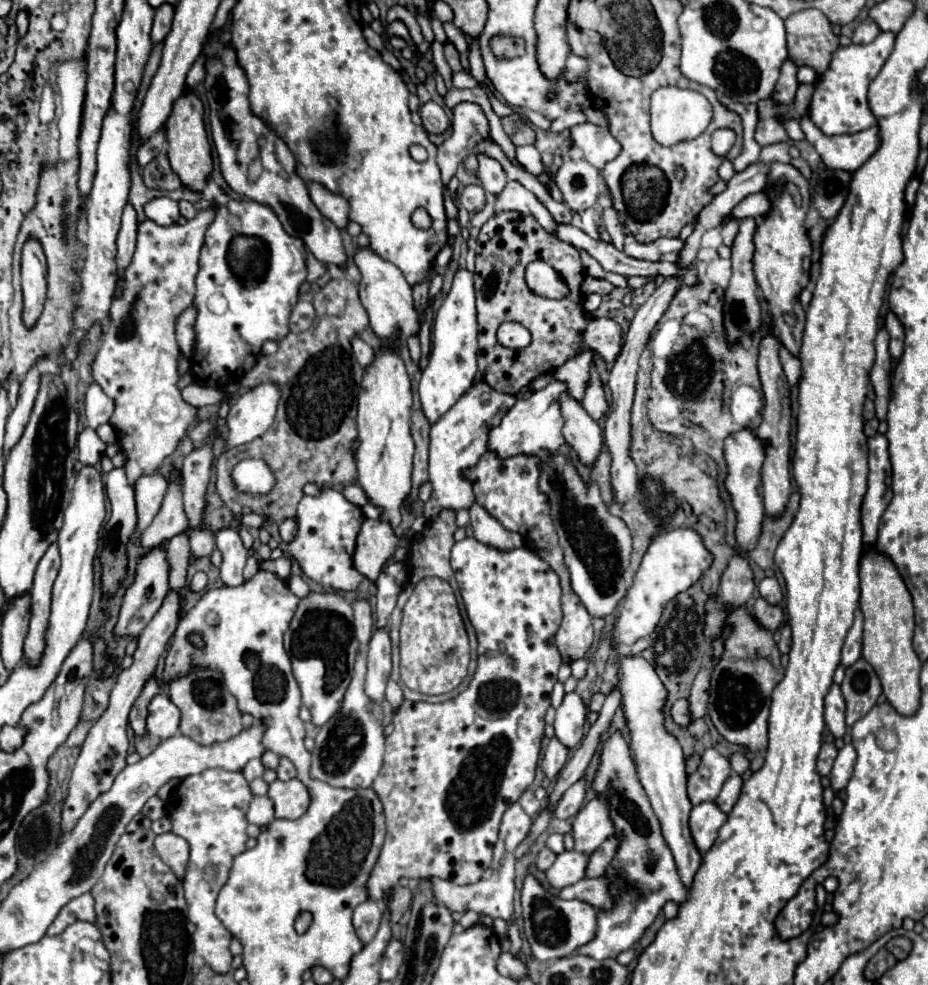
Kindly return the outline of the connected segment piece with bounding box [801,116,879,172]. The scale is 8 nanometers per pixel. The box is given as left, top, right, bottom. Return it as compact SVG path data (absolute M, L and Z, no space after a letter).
M803 116L801 130L805 132L807 140L817 148L823 164L831 170L855 172L861 164L865 164L865 160L877 150L879 144L877 126L855 134L825 136L807 116Z

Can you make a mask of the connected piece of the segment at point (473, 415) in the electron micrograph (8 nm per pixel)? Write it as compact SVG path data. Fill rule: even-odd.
M485 380L475 382L433 426L429 442L429 482L433 486L431 500L425 504L425 518L435 518L443 508L461 510L471 508L475 502L469 480L465 480L465 468L477 464L485 454L485 432L515 404L515 396L493 390Z

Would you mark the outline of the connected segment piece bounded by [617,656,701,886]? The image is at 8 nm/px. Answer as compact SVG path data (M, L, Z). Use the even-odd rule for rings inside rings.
M623 656L619 660L619 684L623 700L623 712L629 730L629 746L633 748L633 758L637 764L639 780L649 796L655 816L661 822L663 836L673 852L673 858L679 868L679 876L685 886L693 882L697 868L701 866L701 854L693 848L693 838L689 836L689 812L691 802L687 798L687 774L685 774L685 756L677 738L667 732L663 706L667 700L667 690L657 676L655 668L641 656Z

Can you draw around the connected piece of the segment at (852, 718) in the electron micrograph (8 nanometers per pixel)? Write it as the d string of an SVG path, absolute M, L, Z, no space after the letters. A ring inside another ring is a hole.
M859 658L845 670L841 692L847 704L845 722L851 728L861 716L865 716L865 712L869 712L877 704L881 684L875 670L863 658Z

